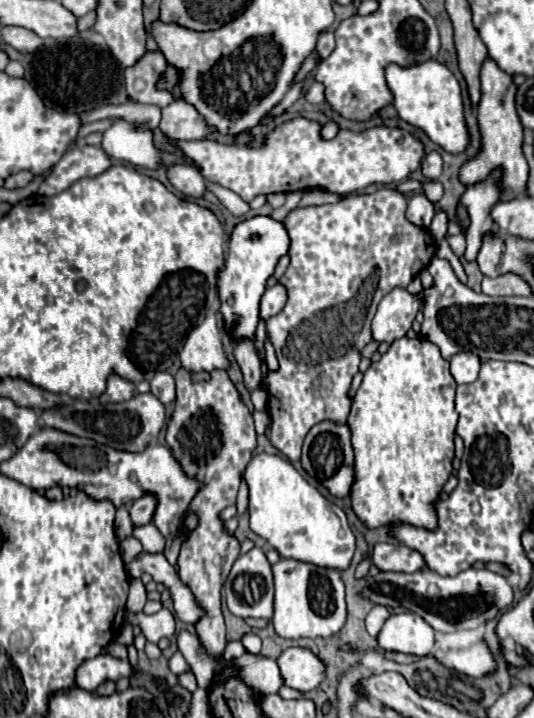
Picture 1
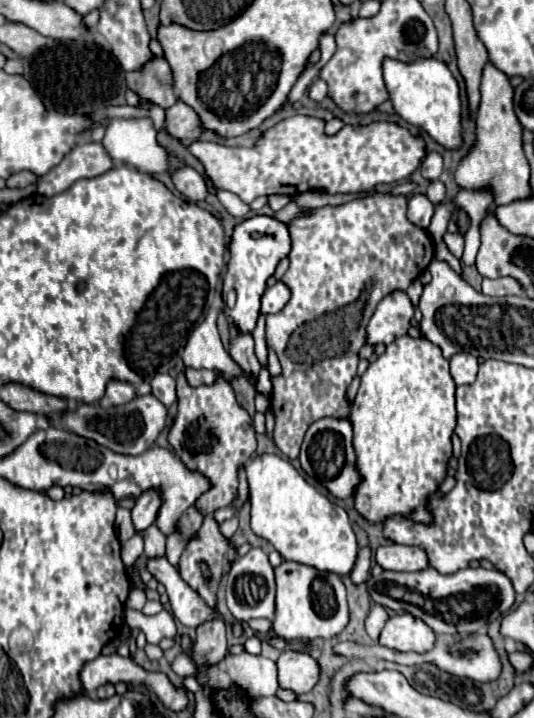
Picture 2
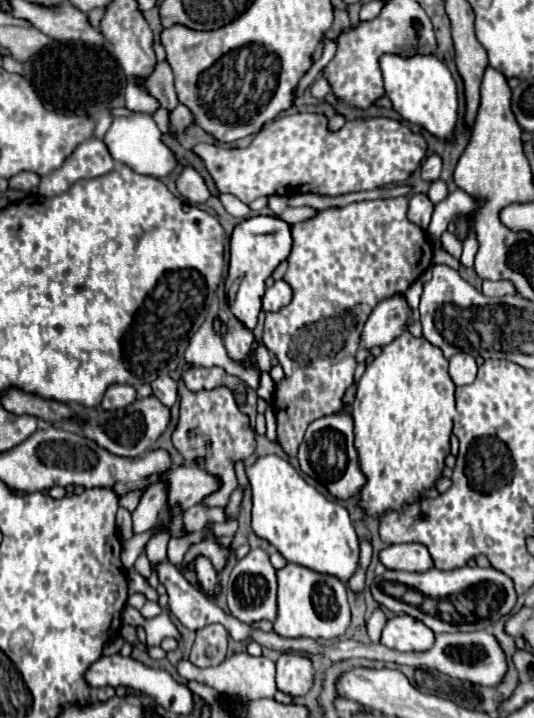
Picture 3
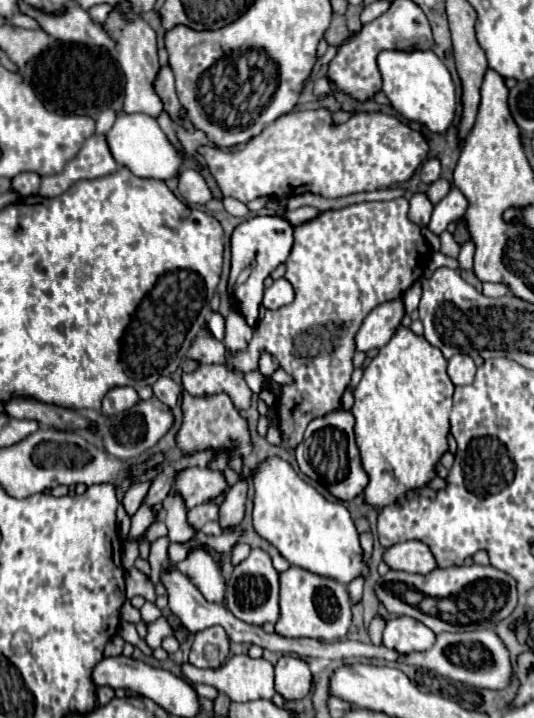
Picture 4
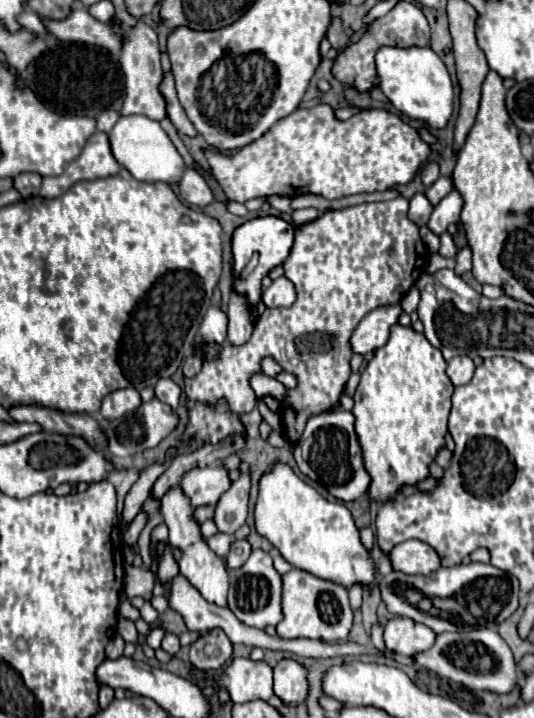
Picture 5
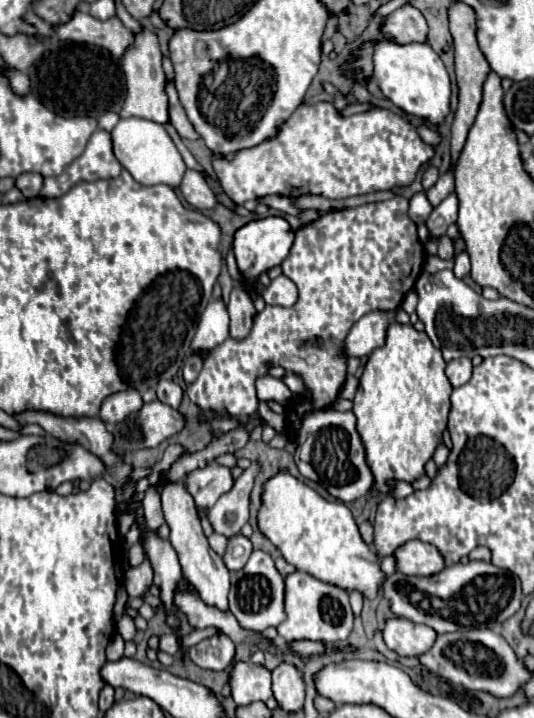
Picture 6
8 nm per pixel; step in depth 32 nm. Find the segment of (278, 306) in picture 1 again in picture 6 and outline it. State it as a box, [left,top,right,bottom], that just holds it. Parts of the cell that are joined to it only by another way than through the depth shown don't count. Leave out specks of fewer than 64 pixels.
[262,274,298,306]

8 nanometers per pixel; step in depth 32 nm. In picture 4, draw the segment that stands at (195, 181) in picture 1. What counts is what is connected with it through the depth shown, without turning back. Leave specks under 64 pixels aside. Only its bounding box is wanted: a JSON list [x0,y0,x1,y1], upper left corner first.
[178,168,212,204]

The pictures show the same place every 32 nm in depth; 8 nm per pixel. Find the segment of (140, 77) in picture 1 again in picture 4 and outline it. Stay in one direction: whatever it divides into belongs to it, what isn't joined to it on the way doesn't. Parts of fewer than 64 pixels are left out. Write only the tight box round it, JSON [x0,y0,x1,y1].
[156,66,180,122]

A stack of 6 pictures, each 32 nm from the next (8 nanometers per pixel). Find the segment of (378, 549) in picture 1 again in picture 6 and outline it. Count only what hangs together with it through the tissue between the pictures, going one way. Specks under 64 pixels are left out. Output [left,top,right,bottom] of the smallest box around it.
[396,540,444,576]

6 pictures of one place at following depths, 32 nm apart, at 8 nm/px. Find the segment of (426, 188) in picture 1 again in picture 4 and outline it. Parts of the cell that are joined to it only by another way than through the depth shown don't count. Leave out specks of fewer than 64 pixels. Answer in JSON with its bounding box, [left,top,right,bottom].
[426,178,450,204]

